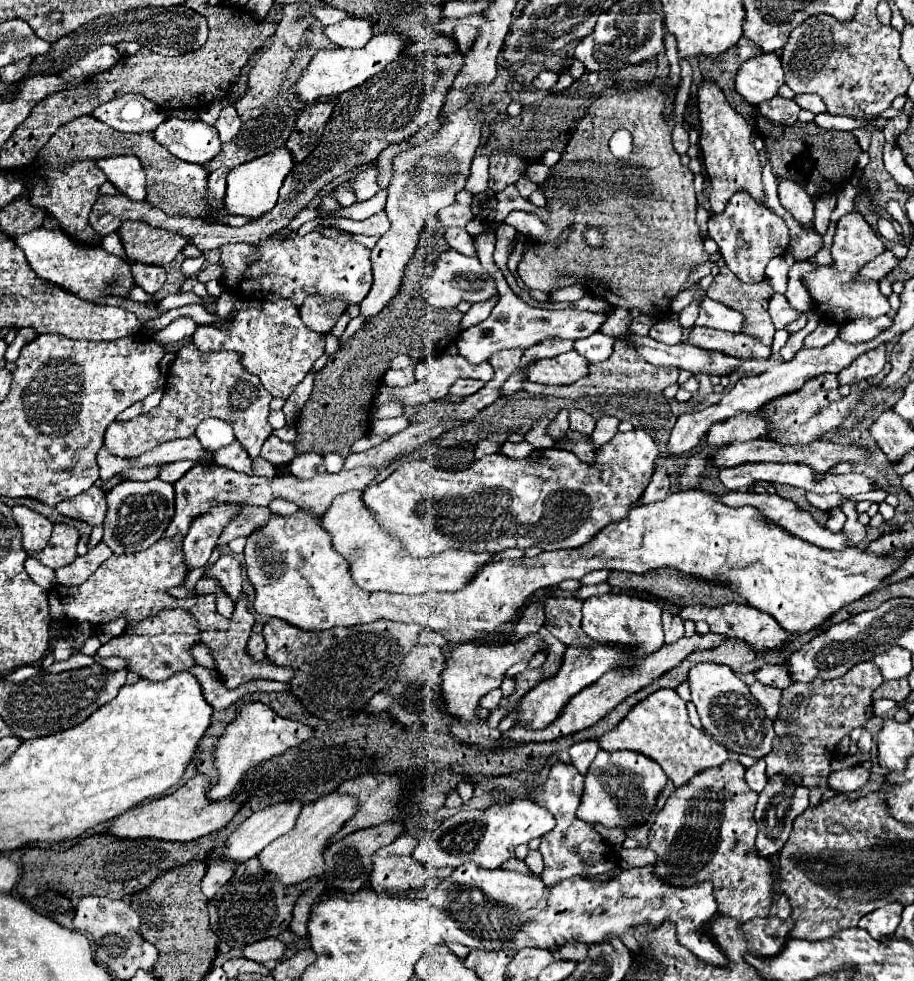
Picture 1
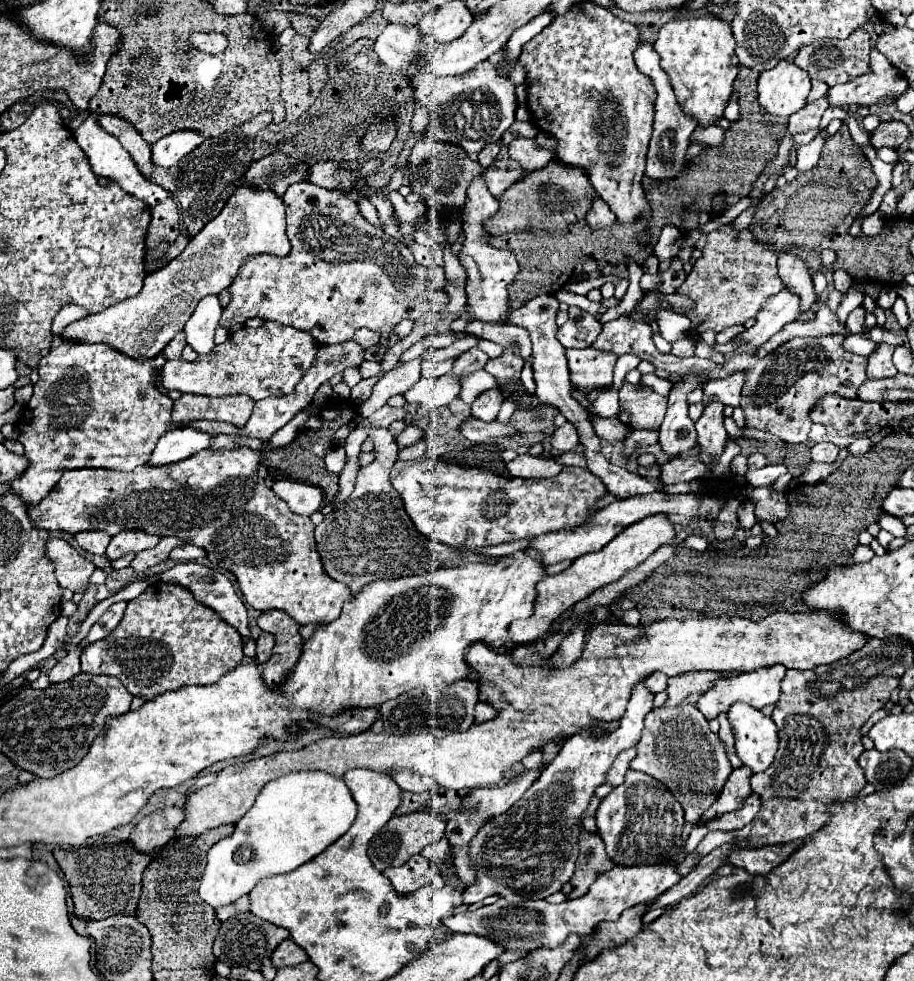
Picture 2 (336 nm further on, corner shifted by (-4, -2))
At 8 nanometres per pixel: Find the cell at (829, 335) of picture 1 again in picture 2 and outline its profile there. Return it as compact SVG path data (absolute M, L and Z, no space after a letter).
M850 335L850 337L844 337L842 347L844 347L846 351L858 353L858 355L862 355L862 357L868 357L868 355L876 349L876 345L874 345L872 341L868 341L864 335Z

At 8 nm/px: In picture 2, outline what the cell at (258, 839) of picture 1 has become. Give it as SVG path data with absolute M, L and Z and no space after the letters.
M294 771L282 775L280 779L270 781L256 797L256 803L236 823L234 833L208 849L206 869L198 885L198 897L214 909L220 905L230 905L238 897L248 895L254 883L258 883L258 879L278 873L288 873L298 865L310 861L318 853L322 853L328 845L332 845L338 837L342 837L350 829L354 817L356 817L356 803L344 779L332 777L322 771Z

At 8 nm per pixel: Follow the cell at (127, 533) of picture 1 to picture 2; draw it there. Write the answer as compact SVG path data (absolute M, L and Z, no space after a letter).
M140 529L122 531L122 533L112 537L112 541L106 549L106 557L114 561L114 559L124 557L126 553L140 553L144 549L152 549L158 541L160 541L158 535L150 535L150 533L144 533Z

